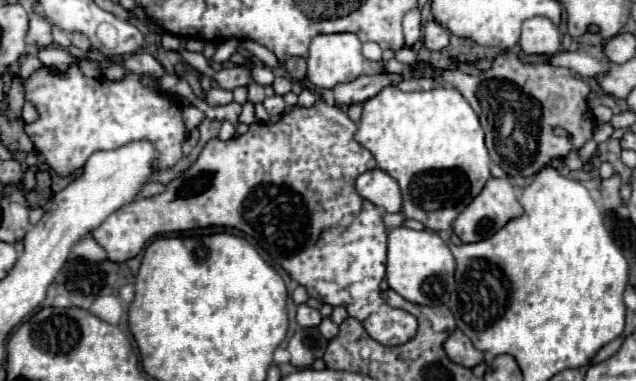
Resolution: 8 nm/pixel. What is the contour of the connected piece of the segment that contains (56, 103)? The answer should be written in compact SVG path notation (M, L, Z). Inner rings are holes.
M134 53L124 61L102 61L100 63L102 73L114 63L122 65L126 69L126 75L118 81L110 81L104 75L86 77L80 71L78 59L74 59L74 63L64 71L60 71L56 67L40 67L28 79L22 81L26 101L34 103L36 111L38 111L38 119L34 123L26 125L26 133L34 141L36 149L42 153L42 161L60 177L68 177L74 171L82 169L92 153L106 151L106 149L118 149L132 141L150 141L154 145L154 149L158 151L158 159L154 165L158 169L174 167L182 159L182 143L188 137L188 129L182 119L182 103L178 101L178 97L164 93L164 89L158 85L158 81L166 75L164 65L150 53ZM140 77L152 77L154 85L140 83Z

